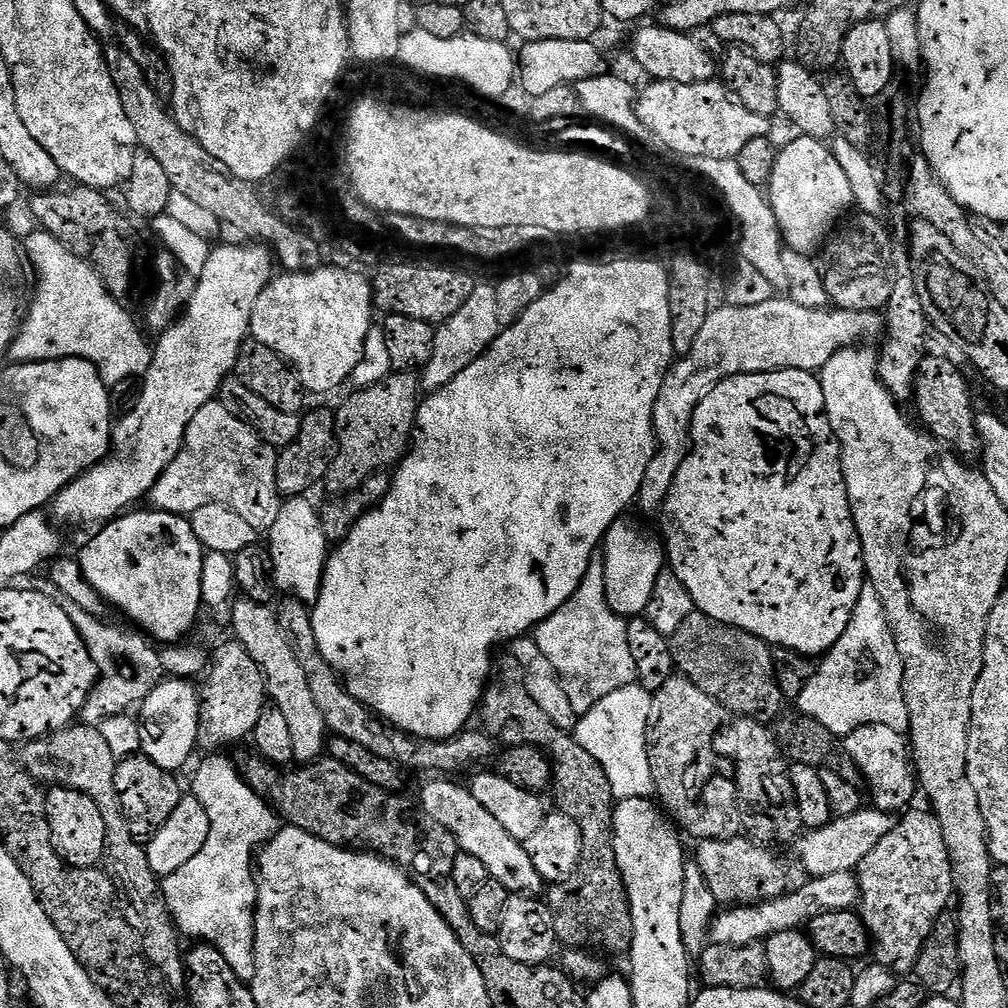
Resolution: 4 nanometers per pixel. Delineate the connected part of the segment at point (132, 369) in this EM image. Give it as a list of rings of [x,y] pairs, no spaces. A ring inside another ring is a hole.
[[[35,231],[22,244],[31,271],[32,268],[36,271],[34,295],[27,305],[20,330],[8,347],[7,359],[12,364],[33,364],[43,360],[88,360],[100,371],[101,378],[109,386],[123,380],[143,377],[152,361],[152,348],[144,341],[144,336],[140,333],[139,326],[132,321],[131,314],[123,308],[125,305],[108,292],[102,278],[87,260],[72,253],[67,245],[48,232]]]

